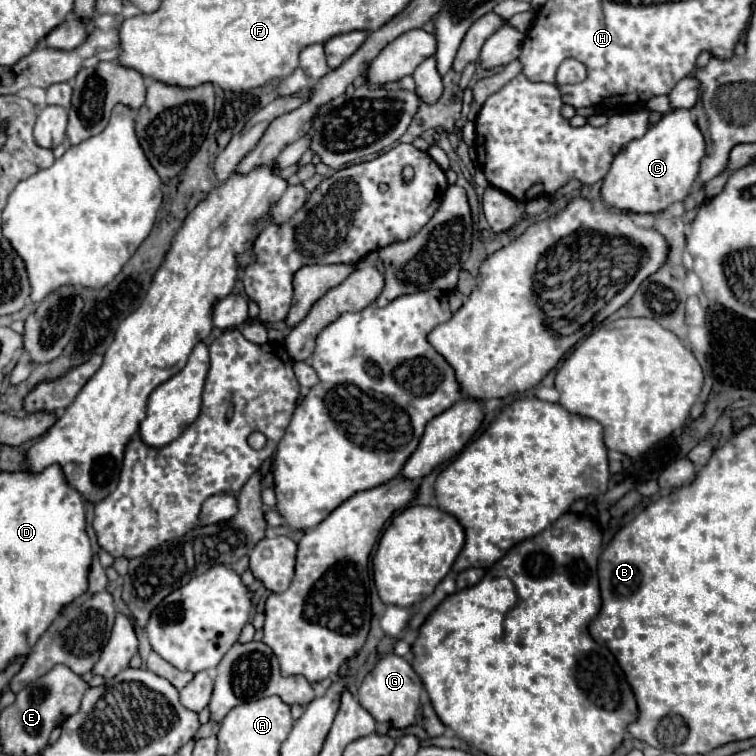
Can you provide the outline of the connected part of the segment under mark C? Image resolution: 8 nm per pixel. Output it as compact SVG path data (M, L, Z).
M688 109L668 111L648 133L630 141L614 157L610 171L604 177L600 195L604 205L632 213L660 213L670 203L684 201L692 183L698 177L698 167L704 157L704 137L692 121Z

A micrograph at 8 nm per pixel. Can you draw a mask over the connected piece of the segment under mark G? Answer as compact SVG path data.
M388 653L380 659L374 671L370 671L364 677L358 689L358 701L360 705L364 705L364 709L368 709L368 713L372 713L372 717L378 723L390 721L394 729L406 729L416 723L416 715L420 709L420 693L422 693L422 681L412 669L412 665L406 659Z

